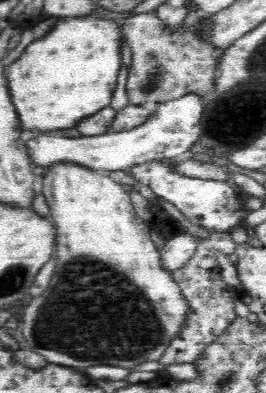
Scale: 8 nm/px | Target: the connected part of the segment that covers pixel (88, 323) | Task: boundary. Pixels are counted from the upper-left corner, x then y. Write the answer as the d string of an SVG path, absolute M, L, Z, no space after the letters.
M56 163L49 167L49 171L42 177L42 187L40 189L44 200L49 207L50 221L56 228L55 255L57 259L56 271L49 286L44 293L28 297L26 301L26 311L22 317L22 337L28 343L28 349L40 353L42 357L50 359L50 363L58 363L64 367L74 368L75 370L84 371L87 367L94 365L115 365L130 369L146 361L159 361L164 355L164 351L172 339L176 339L184 327L186 313L188 313L188 300L184 298L180 286L172 278L172 273L162 268L160 264L159 248L154 245L150 238L150 227L138 217L134 212L134 207L130 201L129 189L122 184L114 182L108 177L107 173L86 169L75 163Z

